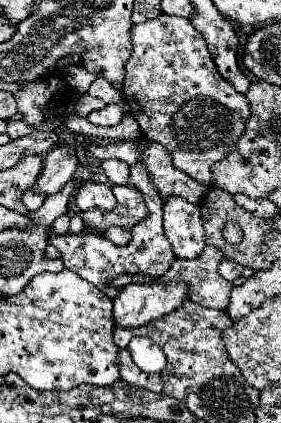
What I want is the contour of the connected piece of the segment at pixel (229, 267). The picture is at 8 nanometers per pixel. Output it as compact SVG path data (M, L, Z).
M225 259L225 261L221 261L221 265L219 265L219 275L221 275L223 279L227 279L227 281L233 283L237 277L241 277L243 269L245 269L245 267L239 267L239 263L235 263L235 261L231 261L231 259Z

